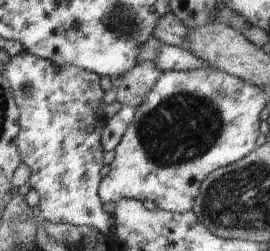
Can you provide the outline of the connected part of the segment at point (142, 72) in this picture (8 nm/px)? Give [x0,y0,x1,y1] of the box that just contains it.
[116,61,162,107]

